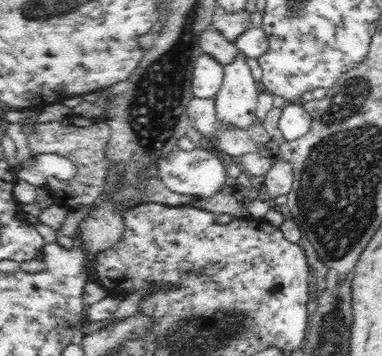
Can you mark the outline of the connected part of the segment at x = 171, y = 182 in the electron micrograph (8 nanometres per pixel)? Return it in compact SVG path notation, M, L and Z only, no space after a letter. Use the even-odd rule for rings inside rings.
M194 148L192 151L174 149L166 157L158 161L158 177L164 185L173 192L194 195L197 198L209 198L217 191L232 189L232 182L224 169L223 161L208 149Z

